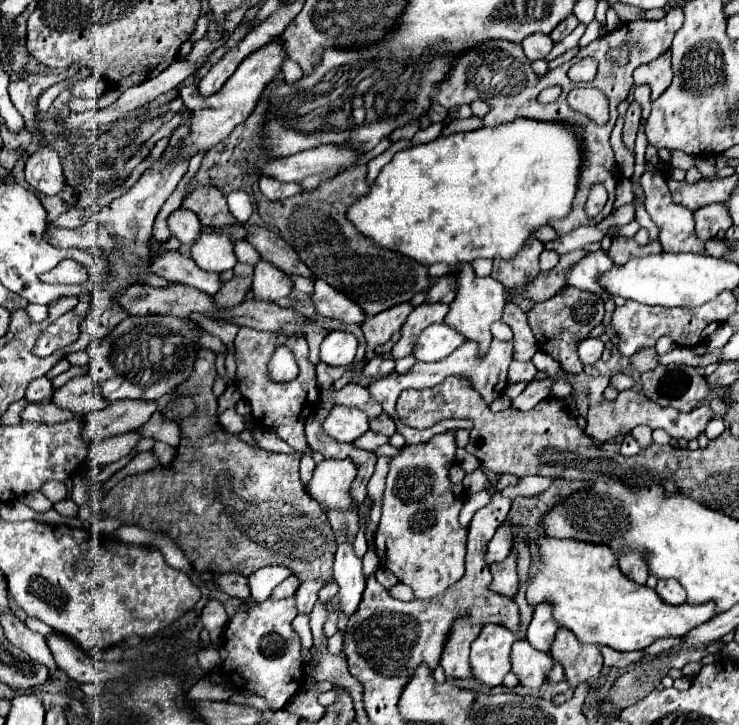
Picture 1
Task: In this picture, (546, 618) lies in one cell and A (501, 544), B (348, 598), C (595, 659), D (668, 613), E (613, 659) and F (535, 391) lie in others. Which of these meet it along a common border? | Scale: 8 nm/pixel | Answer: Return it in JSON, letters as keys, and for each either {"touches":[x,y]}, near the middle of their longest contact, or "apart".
{"A":"apart","B":"apart","C":{"touches":[552,640]},"D":{"touches":[552,611]},"E":"apart","F":"apart"}

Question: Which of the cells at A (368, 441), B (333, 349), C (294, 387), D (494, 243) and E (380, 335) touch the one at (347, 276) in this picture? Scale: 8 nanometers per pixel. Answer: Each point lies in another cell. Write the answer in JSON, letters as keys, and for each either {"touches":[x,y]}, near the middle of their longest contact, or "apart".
{"A":"apart","B":"apart","C":"apart","D":{"touches":[372,239]},"E":{"touches":[387,309]}}

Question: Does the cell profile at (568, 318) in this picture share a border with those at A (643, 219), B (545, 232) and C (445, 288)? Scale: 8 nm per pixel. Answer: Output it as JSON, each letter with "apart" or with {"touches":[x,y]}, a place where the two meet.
{"A":"apart","B":"apart","C":"apart"}

